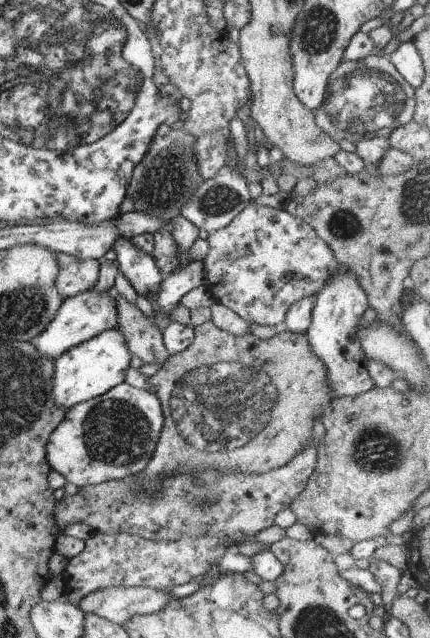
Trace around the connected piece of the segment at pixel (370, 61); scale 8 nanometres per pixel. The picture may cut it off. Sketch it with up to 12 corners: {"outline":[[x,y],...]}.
{"outline":[[380,53],[340,62],[314,122],[334,142],[413,120],[413,89]]}

